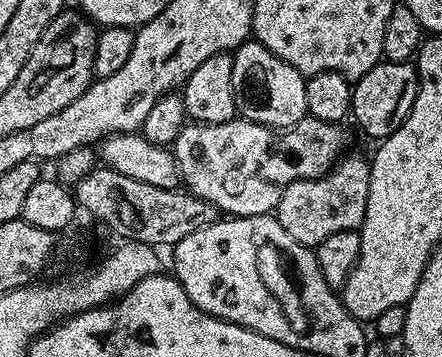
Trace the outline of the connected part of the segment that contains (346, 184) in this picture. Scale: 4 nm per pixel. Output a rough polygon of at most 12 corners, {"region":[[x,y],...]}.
{"region":[[347,157],[284,188],[274,216],[315,247],[359,230],[370,165]]}

